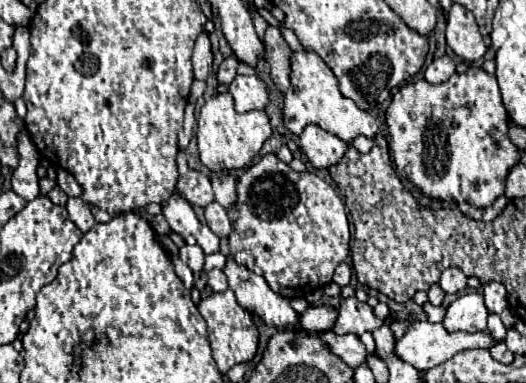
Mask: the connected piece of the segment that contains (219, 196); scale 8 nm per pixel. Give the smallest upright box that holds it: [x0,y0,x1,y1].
[210,176,236,208]

